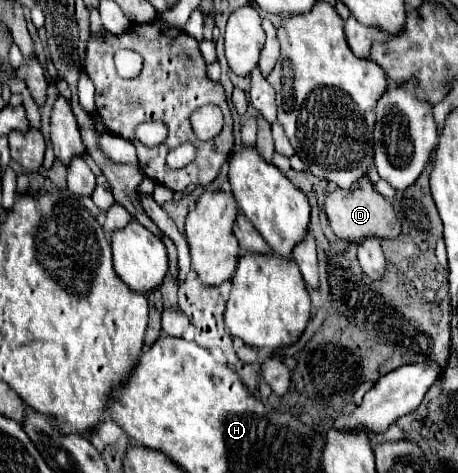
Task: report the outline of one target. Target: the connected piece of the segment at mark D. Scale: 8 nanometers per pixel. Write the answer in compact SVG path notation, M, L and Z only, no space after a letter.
M362 176L354 188L346 192L344 198L332 198L332 194L324 202L324 212L328 216L328 222L334 230L334 234L342 240L350 242L362 242L366 236L376 236L376 238L394 238L400 232L400 220L396 218L390 200L386 200L382 194L378 194L372 186L372 182Z

